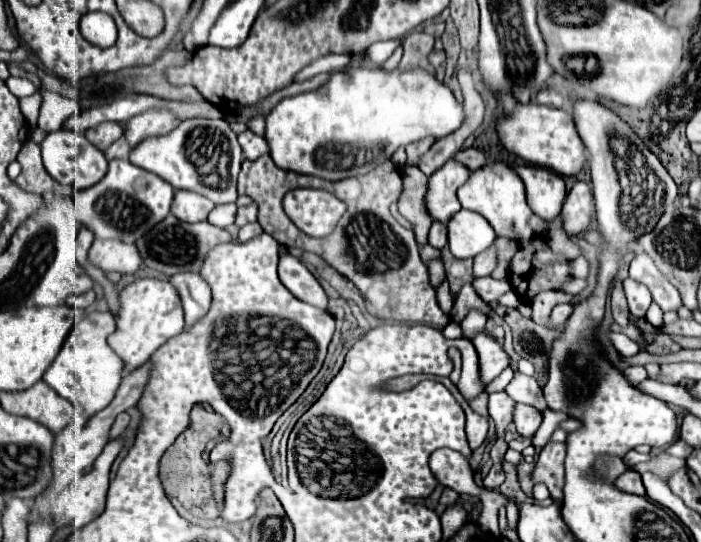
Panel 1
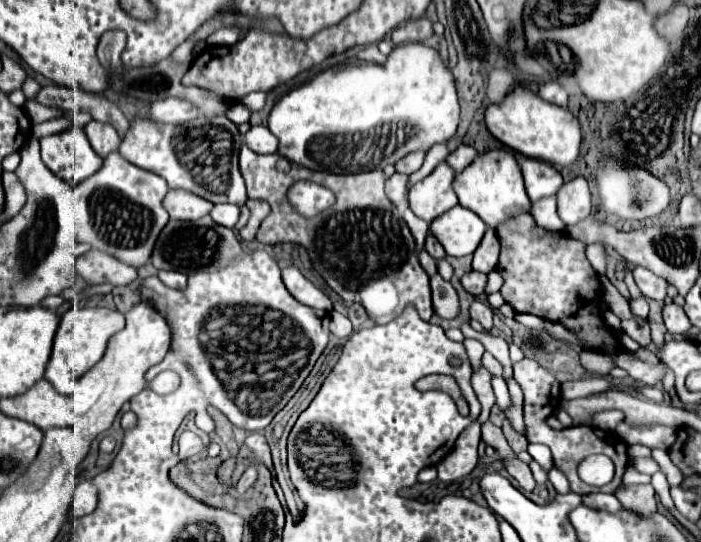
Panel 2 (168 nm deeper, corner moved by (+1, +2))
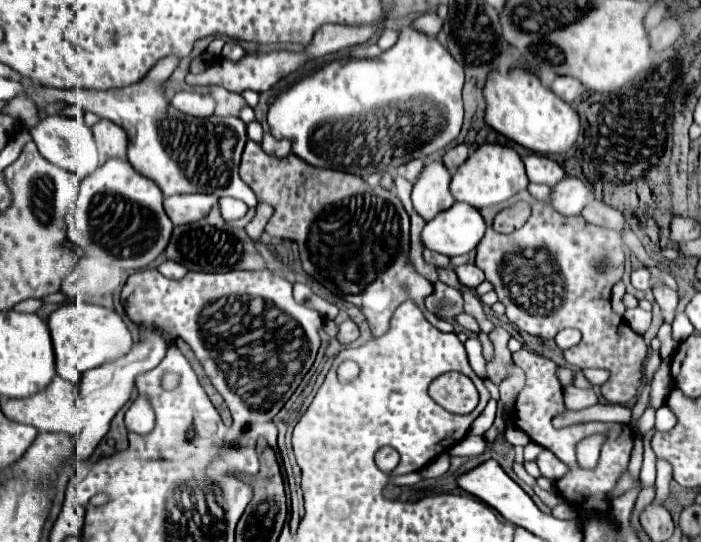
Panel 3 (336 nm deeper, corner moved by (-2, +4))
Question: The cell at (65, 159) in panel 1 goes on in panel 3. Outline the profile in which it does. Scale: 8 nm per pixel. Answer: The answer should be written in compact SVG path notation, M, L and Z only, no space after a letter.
M50 115L50 117L44 117L30 133L32 133L34 143L38 145L40 155L46 157L50 163L54 163L70 173L76 173L78 177L86 177L88 173L92 173L98 167L98 151L94 145L92 129L86 127L86 123L82 119Z

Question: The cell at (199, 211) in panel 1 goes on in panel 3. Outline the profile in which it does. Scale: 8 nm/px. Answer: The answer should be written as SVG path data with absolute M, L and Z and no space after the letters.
M172 195L164 199L164 209L174 225L186 225L204 219L216 203L214 195Z

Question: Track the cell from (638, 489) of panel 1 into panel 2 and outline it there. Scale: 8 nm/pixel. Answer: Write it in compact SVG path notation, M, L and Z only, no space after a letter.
M629 485L615 491L615 497L621 501L623 509L637 511L639 515L653 515L659 511L655 491L651 485Z

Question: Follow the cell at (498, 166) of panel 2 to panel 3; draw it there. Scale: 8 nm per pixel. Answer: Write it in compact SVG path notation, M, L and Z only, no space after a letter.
M484 143L482 147L478 147L468 157L468 161L464 161L464 165L460 165L460 169L456 171L456 175L452 177L452 183L450 183L450 191L452 191L454 199L468 203L476 209L504 203L510 197L514 197L516 193L524 191L526 187L528 187L528 177L526 177L520 155L514 149L502 147L496 143Z

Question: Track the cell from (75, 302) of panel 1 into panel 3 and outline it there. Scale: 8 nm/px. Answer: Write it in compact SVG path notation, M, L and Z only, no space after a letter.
M27 299L17 305L12 309L18 312L35 313L41 306L43 302L41 299Z

